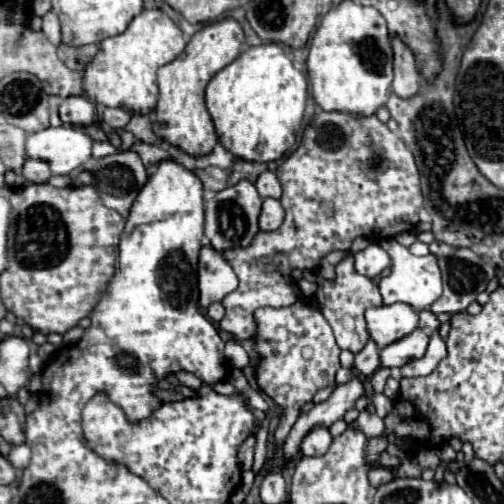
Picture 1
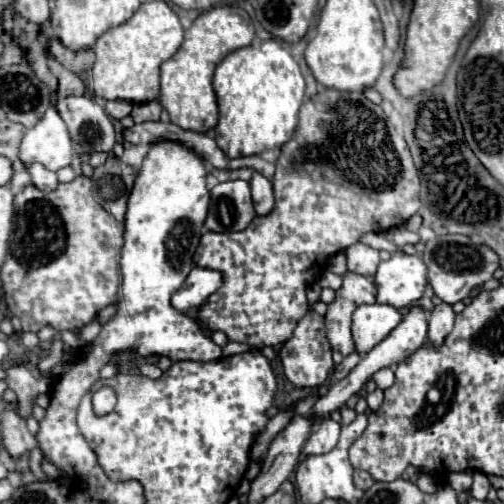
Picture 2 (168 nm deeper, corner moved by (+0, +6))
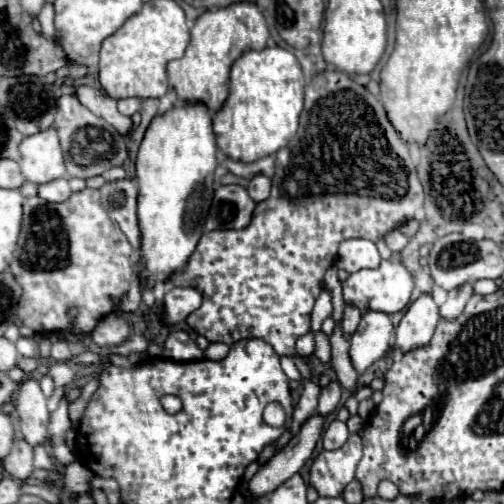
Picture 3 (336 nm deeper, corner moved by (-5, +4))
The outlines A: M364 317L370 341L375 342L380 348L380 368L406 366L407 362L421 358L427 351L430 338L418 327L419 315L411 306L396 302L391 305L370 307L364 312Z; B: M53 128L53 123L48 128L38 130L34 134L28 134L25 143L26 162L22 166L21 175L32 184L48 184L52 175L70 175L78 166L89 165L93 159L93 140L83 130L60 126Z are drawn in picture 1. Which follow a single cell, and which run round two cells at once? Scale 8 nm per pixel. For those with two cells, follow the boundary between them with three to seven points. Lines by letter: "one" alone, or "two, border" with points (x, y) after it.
A: two, border (418, 327), (415, 327), (398, 340), (384, 345), (380, 349)
B: two, border (26, 157), (44, 161), (52, 174)

